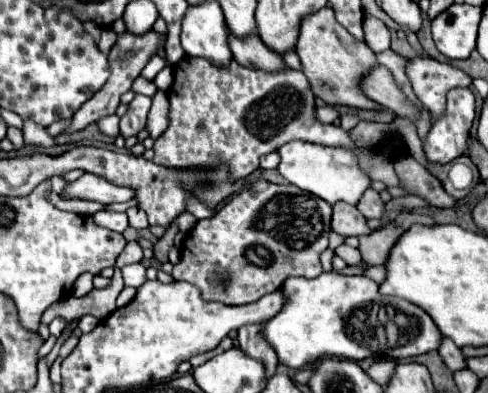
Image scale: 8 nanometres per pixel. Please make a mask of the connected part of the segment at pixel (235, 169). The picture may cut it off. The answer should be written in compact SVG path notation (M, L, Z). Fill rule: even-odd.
M185 55L173 65L173 83L167 97L169 125L153 145L153 163L163 167L185 169L225 161L233 179L239 179L259 169L261 155L277 151L293 139L333 147L353 145L347 131L315 119L315 99L303 71L263 73L241 67L237 61L229 69L215 69L207 59Z

